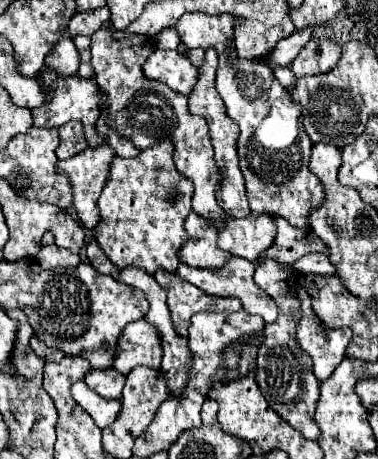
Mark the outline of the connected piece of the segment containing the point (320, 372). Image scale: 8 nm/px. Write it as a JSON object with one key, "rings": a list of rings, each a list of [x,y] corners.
{"rings":[[[295,281],[295,297],[301,303],[303,317],[297,325],[297,341],[313,359],[313,373],[319,381],[325,381],[337,363],[345,357],[345,349],[351,341],[349,327],[327,329],[311,307],[311,297],[305,287]]]}

